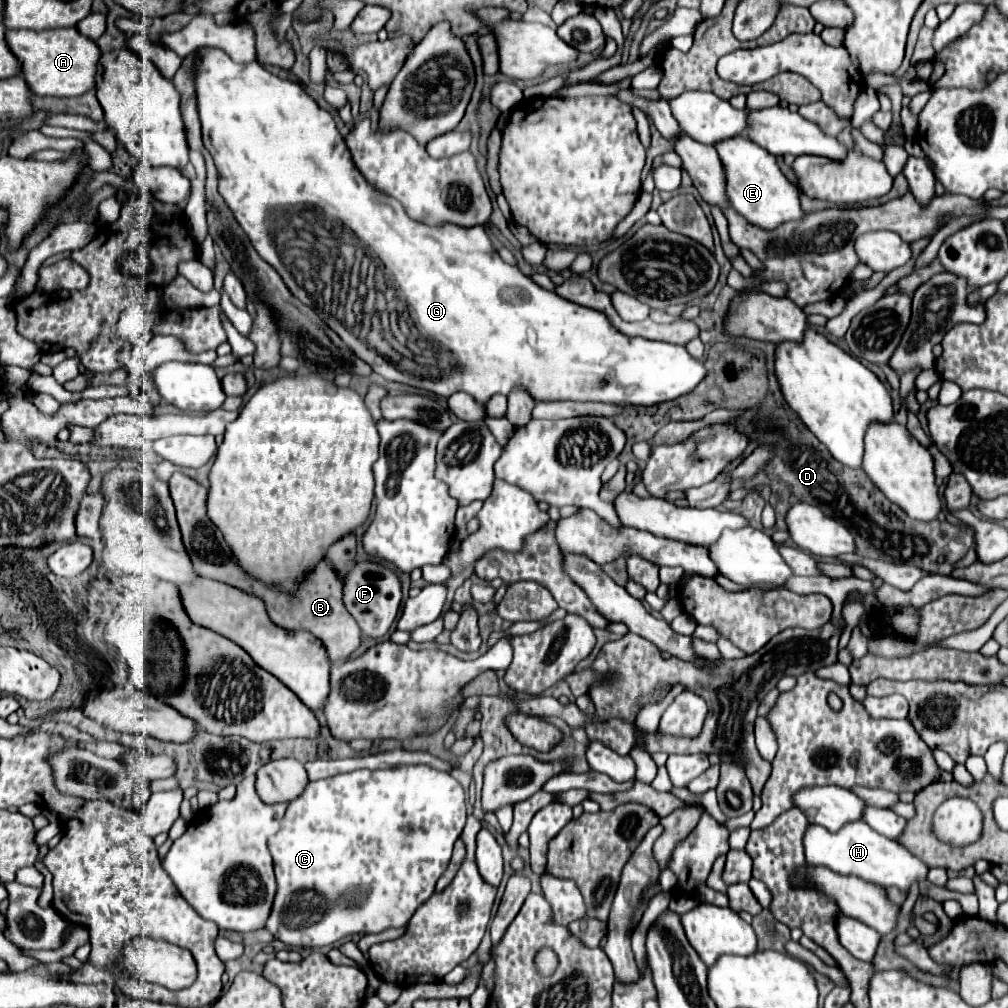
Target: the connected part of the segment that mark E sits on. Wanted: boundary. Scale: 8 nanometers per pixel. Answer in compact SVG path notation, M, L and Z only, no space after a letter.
M746 136L720 140L718 144L714 144L714 148L718 150L718 156L726 172L726 198L730 206L738 214L742 214L748 222L754 222L766 230L772 230L782 222L798 220L804 216L800 208L798 190L780 172L776 158L768 150L762 150L762 146L758 146Z

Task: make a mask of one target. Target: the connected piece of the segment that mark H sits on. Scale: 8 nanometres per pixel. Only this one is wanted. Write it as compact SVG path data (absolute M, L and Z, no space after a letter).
M848 822L838 832L828 832L822 826L810 824L804 832L804 856L810 864L828 866L838 874L858 876L866 882L880 886L898 886L900 890L910 890L914 882L922 882L928 874L928 866L914 858L914 854L906 852L906 848L898 846L894 840L888 840L874 832L864 822Z

